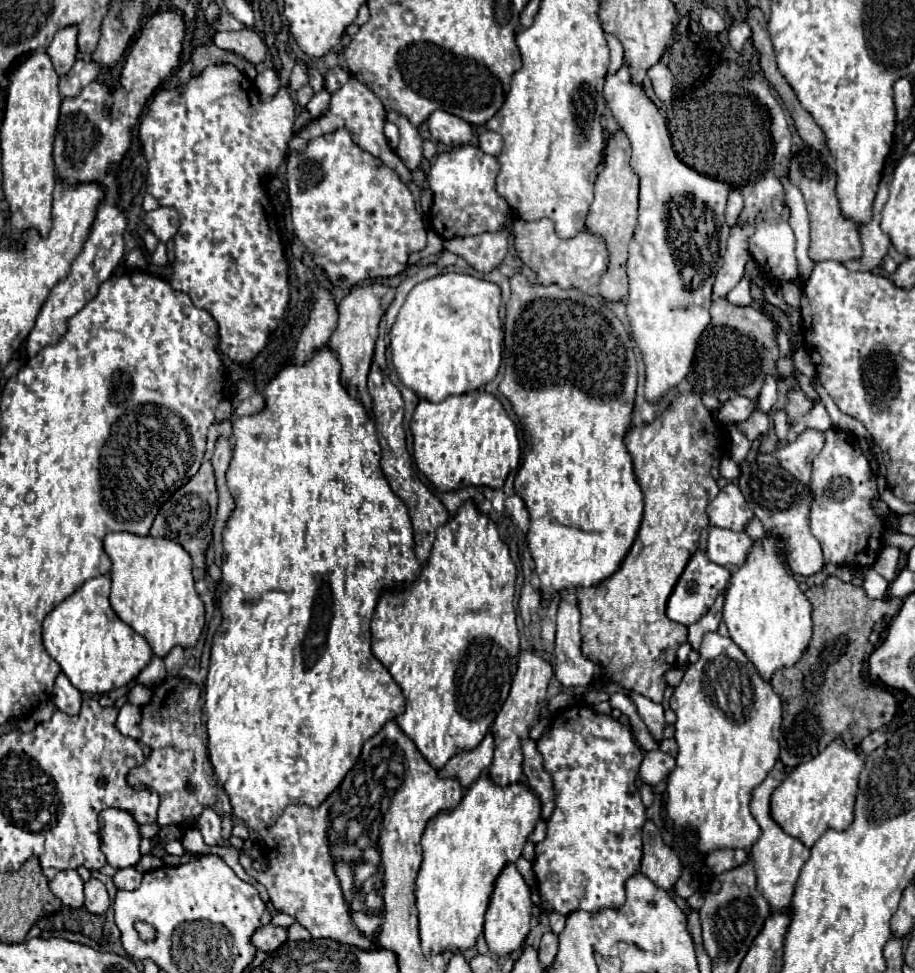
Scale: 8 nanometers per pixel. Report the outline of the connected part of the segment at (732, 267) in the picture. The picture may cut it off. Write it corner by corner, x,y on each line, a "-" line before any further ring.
753,222
731,226
731,234
727,240
727,254
713,286
713,298
725,296
743,278
745,266
753,260
749,252
749,238
753,236
753,232
755,232

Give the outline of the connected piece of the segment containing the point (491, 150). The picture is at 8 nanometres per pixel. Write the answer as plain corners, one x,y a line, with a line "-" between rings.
483,132
479,136
479,148
491,156
497,156
503,148
503,138
497,132

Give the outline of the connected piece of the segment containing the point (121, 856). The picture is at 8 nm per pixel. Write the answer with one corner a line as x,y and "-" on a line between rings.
117,808
101,812
101,852
115,870
131,868
139,862
139,840
131,814

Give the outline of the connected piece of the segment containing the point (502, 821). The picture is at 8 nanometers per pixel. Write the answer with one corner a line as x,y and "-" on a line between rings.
489,774
479,776
459,806
443,810
427,822
421,838
423,864
417,876
417,910
423,954
467,950
483,932
483,916
493,882
507,862
515,862
527,836
541,818
541,800
527,784
499,786

